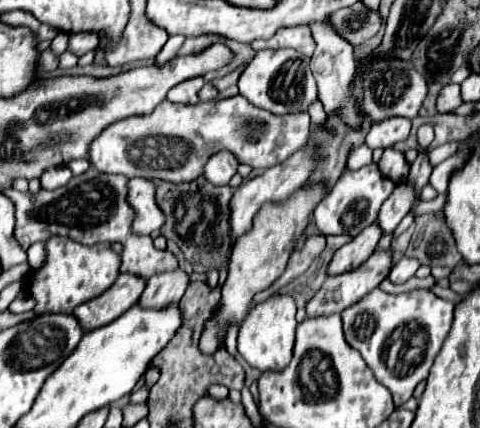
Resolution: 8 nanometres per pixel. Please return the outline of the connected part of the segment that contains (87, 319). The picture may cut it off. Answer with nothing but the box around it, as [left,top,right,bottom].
[73,274,145,332]

